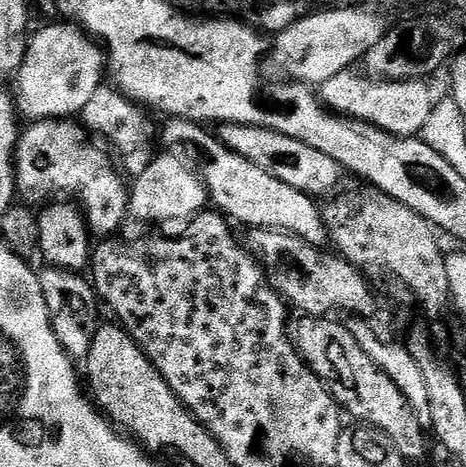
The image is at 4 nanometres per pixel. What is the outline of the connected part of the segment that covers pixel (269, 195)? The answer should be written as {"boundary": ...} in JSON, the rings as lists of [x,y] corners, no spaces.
{"boundary":[[[178,118],[166,122],[168,124],[161,128],[161,140],[167,144],[191,143],[197,151],[203,152],[201,176],[207,185],[210,203],[232,221],[240,220],[243,224],[251,224],[254,229],[278,228],[284,232],[293,232],[310,244],[322,245],[328,239],[320,209],[315,209],[316,201],[308,193],[289,186],[274,173],[267,172],[261,165],[233,151],[218,135],[211,133],[210,136],[203,129],[206,127],[193,127],[192,121]]]}

